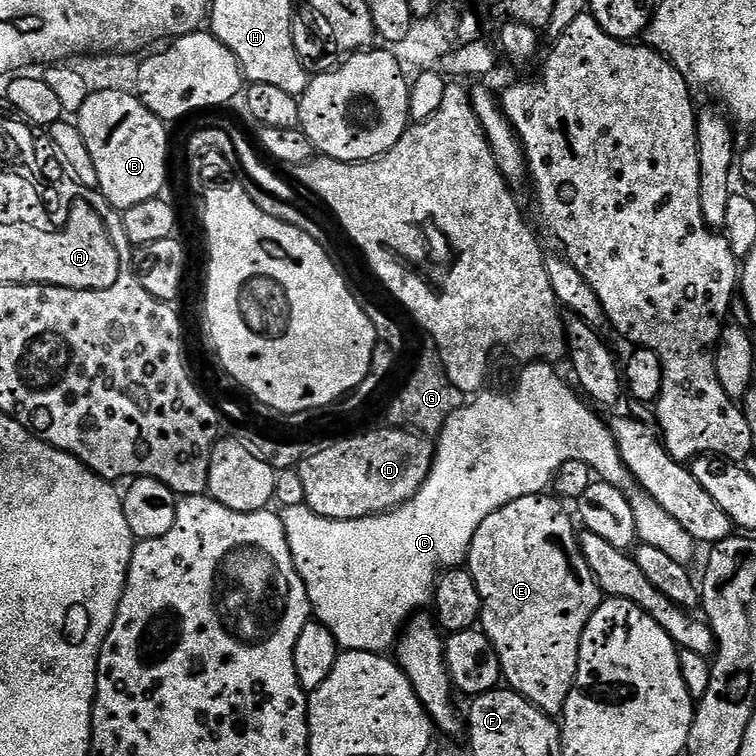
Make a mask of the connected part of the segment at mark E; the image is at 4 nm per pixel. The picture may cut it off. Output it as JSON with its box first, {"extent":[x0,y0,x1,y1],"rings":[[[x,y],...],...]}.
{"extent":[466,494,602,718],"rings":[[[552,494],[518,498],[514,502],[502,506],[494,514],[490,514],[490,518],[486,518],[486,522],[482,522],[482,526],[478,526],[466,561],[468,573],[474,578],[474,582],[478,586],[478,594],[482,594],[482,598],[484,599],[482,602],[482,610],[480,611],[479,627],[488,635],[490,642],[494,646],[494,650],[498,654],[500,670],[507,687],[511,688],[513,692],[517,692],[518,695],[526,697],[536,708],[547,712],[553,718],[559,717],[563,713],[564,707],[566,706],[566,698],[570,694],[573,684],[576,683],[578,654],[580,653],[582,634],[586,630],[590,618],[598,610],[598,606],[602,602],[602,593],[598,582],[594,578],[590,566],[586,566],[586,558],[580,549],[580,537],[578,535],[577,525],[574,523],[570,512],[570,517],[568,517],[568,512],[563,507],[567,508]]]}

